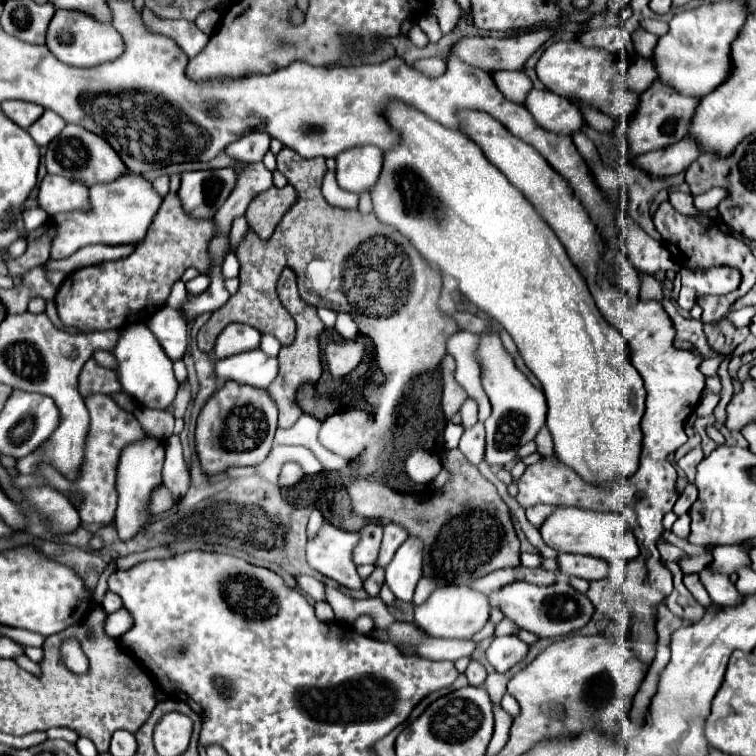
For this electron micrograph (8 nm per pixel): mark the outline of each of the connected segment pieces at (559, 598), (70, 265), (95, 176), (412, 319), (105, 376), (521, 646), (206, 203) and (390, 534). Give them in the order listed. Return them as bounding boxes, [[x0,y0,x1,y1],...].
[[489,580,593,638],[47,244,137,274],[45,124,127,186],[197,148,459,378],[81,360,121,396],[487,636,529,672],[177,168,237,220],[375,522,409,568]]

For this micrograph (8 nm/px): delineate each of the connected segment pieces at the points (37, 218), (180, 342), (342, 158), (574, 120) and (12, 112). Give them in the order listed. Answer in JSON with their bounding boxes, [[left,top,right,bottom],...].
[[23,208,49,232],[147,306,187,360],[337,146,383,190],[525,88,585,134],[1,100,43,130]]

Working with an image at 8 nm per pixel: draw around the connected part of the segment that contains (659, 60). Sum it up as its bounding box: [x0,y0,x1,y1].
[651,2,749,96]

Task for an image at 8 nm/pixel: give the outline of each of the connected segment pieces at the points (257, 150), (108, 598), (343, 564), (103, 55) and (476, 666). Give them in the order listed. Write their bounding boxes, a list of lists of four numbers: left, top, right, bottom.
[[225,132,271,164],[101,592,123,614],[307,524,363,590],[47,10,125,68],[465,660,487,686]]

